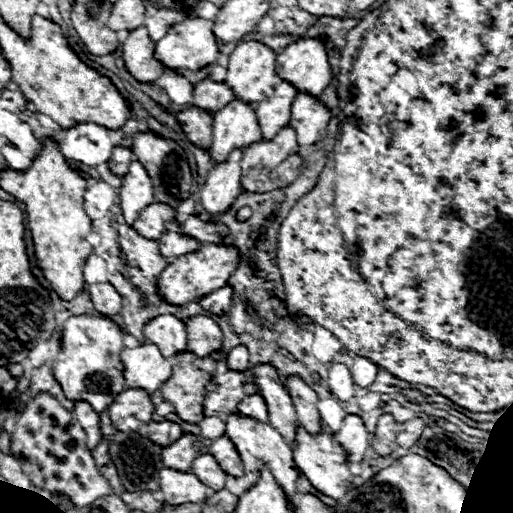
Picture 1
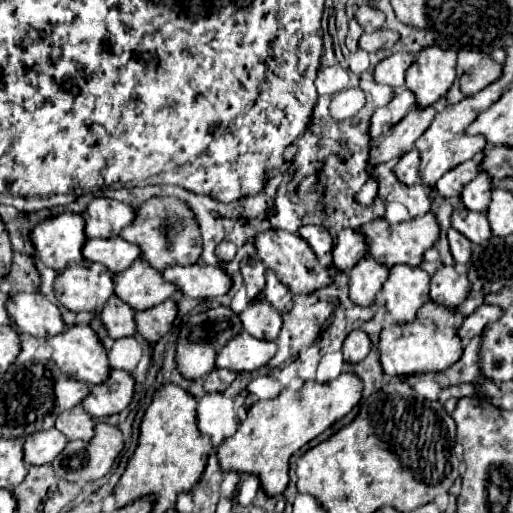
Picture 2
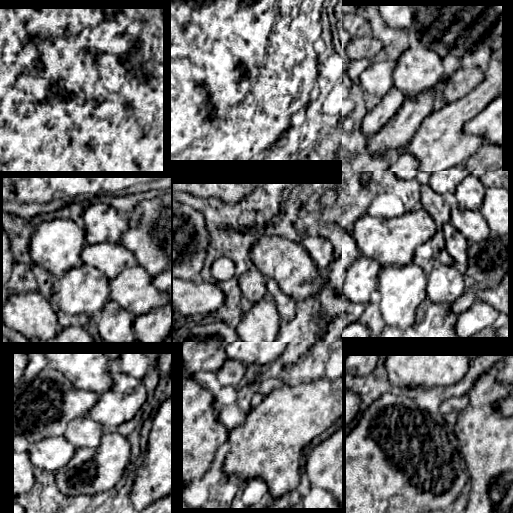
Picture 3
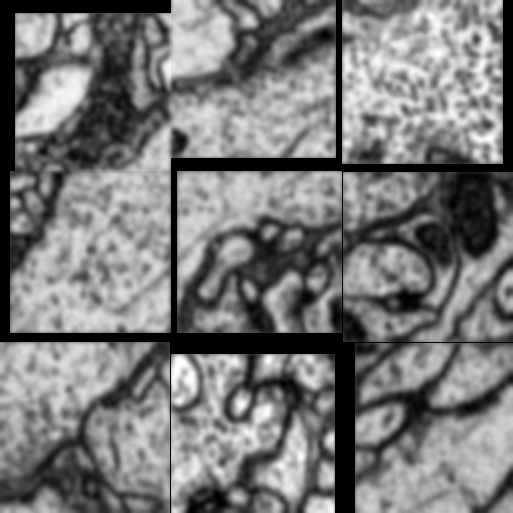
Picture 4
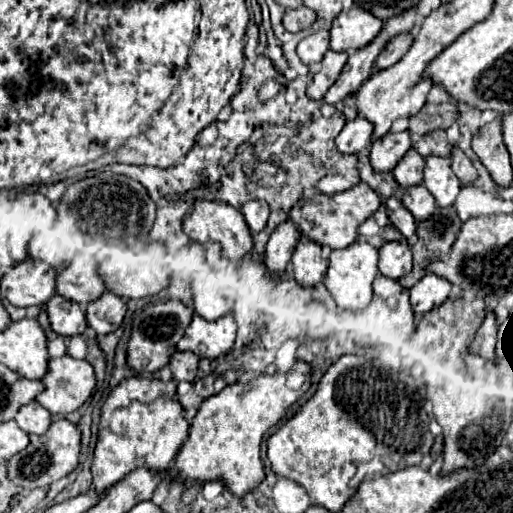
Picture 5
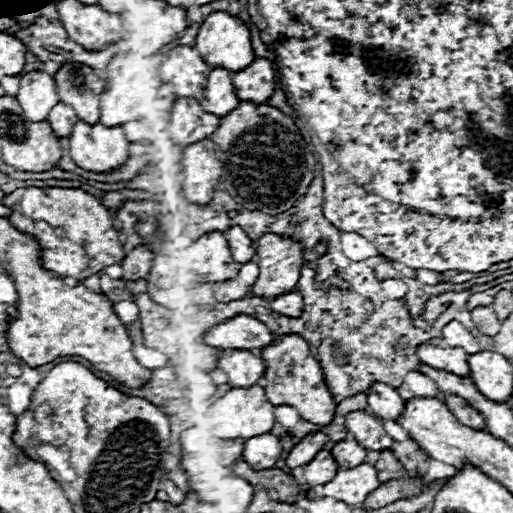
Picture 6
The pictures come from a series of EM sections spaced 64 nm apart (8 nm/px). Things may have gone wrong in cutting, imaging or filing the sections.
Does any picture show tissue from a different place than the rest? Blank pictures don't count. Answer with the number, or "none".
4

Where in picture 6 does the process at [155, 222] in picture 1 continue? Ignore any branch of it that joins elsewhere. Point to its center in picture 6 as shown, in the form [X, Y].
[207, 261]

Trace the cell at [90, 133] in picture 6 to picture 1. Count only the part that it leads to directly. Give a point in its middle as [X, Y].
[136, 49]

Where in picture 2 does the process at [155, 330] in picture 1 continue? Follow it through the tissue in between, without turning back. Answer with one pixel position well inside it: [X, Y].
[367, 278]

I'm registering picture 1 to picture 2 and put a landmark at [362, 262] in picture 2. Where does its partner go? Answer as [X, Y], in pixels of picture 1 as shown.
[181, 336]

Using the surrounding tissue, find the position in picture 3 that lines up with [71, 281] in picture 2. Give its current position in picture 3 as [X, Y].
[74, 288]

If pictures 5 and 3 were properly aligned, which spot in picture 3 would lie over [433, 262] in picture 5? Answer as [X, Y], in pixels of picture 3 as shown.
[483, 292]

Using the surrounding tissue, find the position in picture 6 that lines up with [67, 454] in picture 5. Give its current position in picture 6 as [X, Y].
[27, 165]

